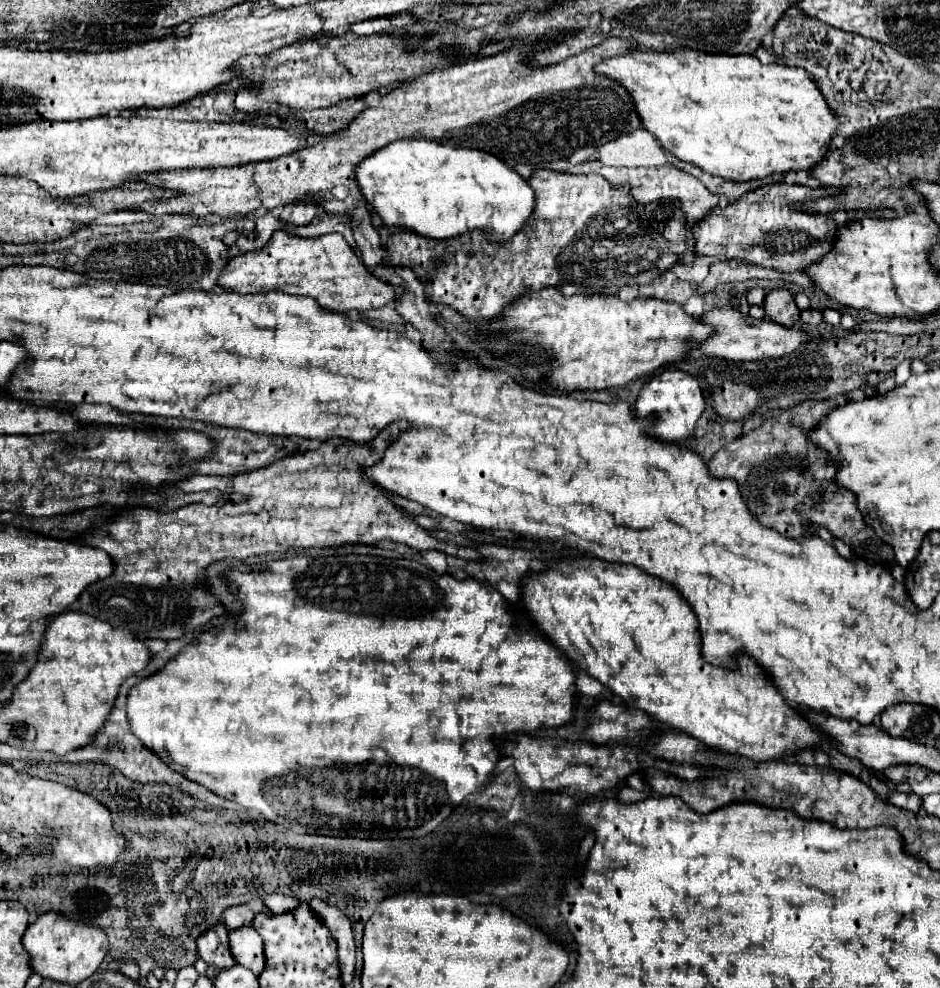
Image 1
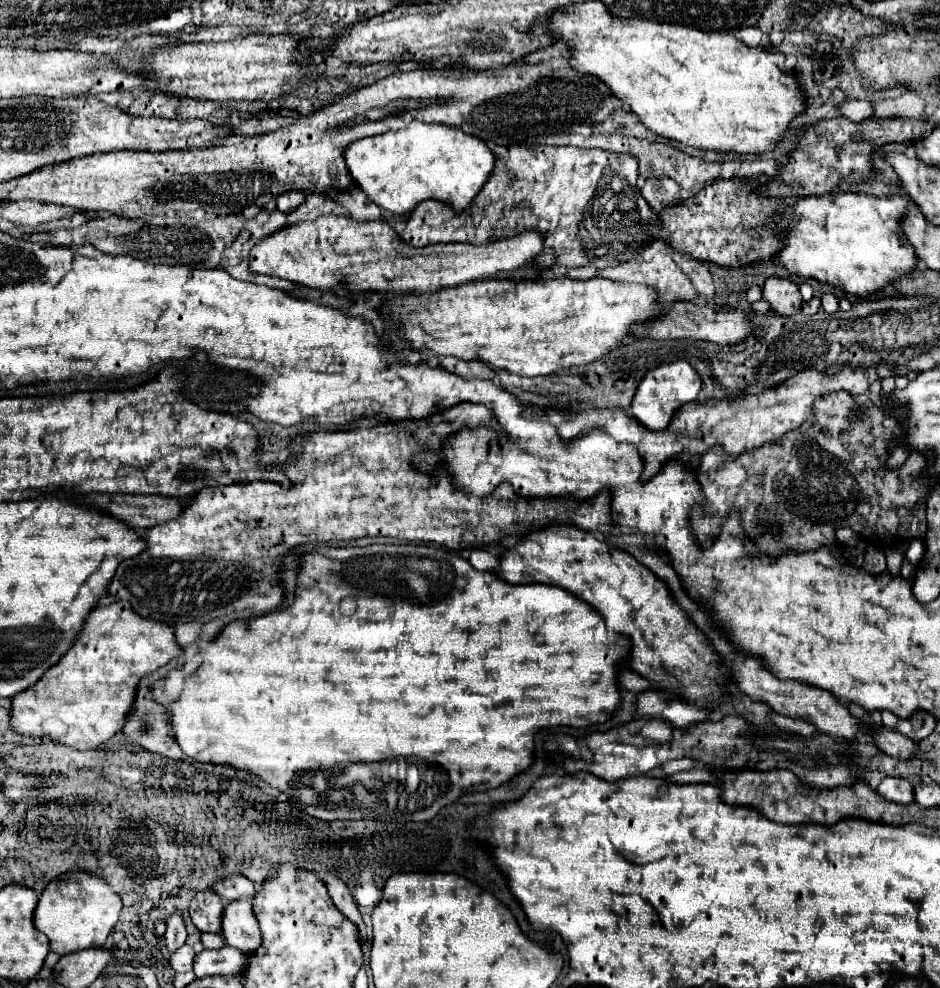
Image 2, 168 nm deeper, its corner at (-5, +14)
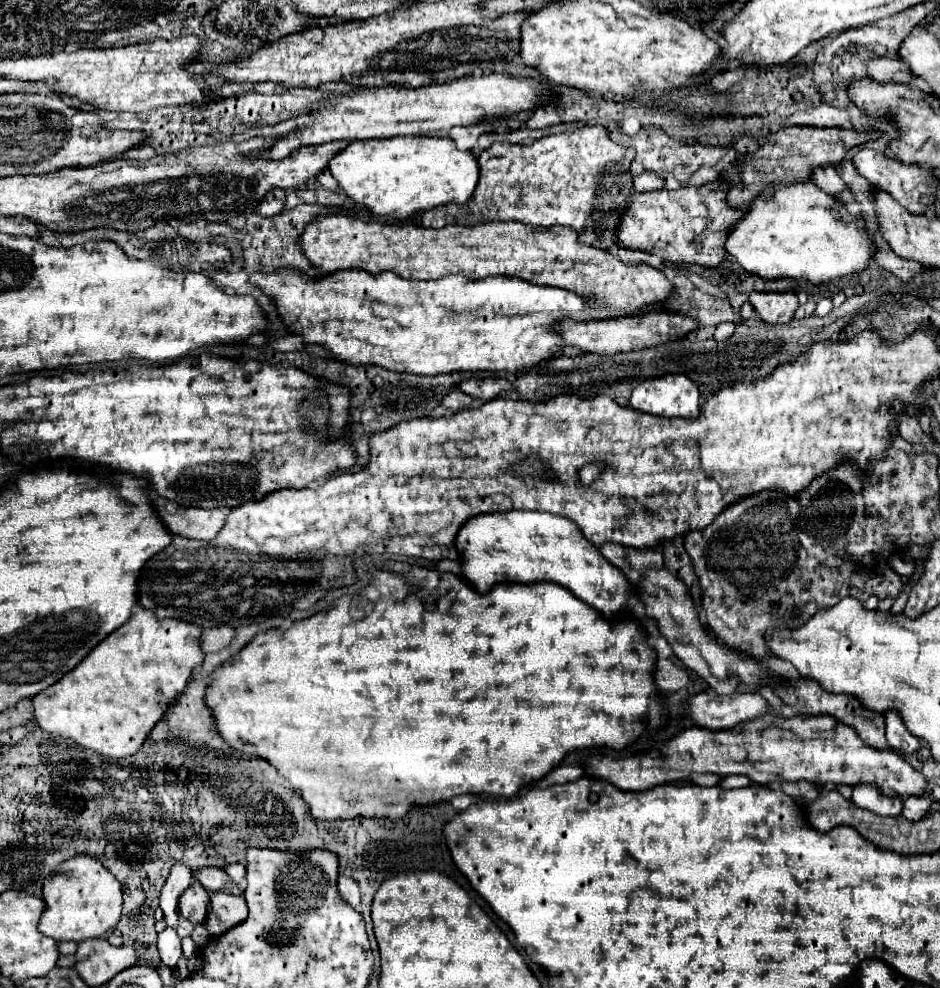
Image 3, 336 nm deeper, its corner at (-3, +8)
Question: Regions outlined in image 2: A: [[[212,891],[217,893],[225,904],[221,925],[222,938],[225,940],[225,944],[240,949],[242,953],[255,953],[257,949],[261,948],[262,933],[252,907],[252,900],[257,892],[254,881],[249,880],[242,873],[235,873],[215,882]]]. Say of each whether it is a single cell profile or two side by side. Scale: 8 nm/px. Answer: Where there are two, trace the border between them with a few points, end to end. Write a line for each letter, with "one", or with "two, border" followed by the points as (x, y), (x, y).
A: two, border (251, 902), (243, 897), (225, 904)

